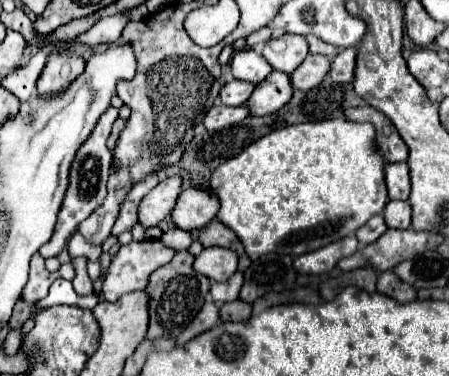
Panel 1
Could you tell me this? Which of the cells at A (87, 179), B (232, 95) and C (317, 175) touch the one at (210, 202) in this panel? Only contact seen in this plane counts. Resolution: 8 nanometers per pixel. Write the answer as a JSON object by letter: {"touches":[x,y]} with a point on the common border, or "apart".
{"A":"apart","B":"apart","C":{"touches":[217,199]}}

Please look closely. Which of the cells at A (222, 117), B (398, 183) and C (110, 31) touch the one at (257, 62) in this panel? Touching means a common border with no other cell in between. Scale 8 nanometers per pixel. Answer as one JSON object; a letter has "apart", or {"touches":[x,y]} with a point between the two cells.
{"A":"apart","B":"apart","C":"apart"}

